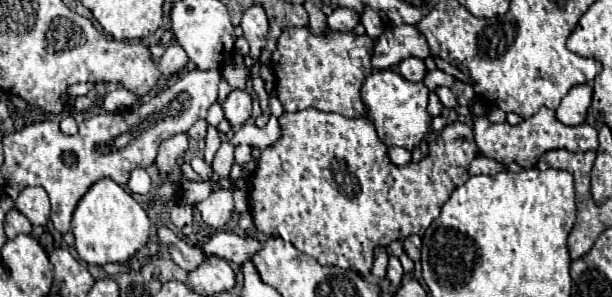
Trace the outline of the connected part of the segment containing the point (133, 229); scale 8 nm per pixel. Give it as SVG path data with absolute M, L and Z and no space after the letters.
M113 179L97 181L79 201L73 213L73 235L75 249L79 257L91 265L107 265L107 263L125 263L135 255L139 247L143 247L151 233L151 223L143 207Z

